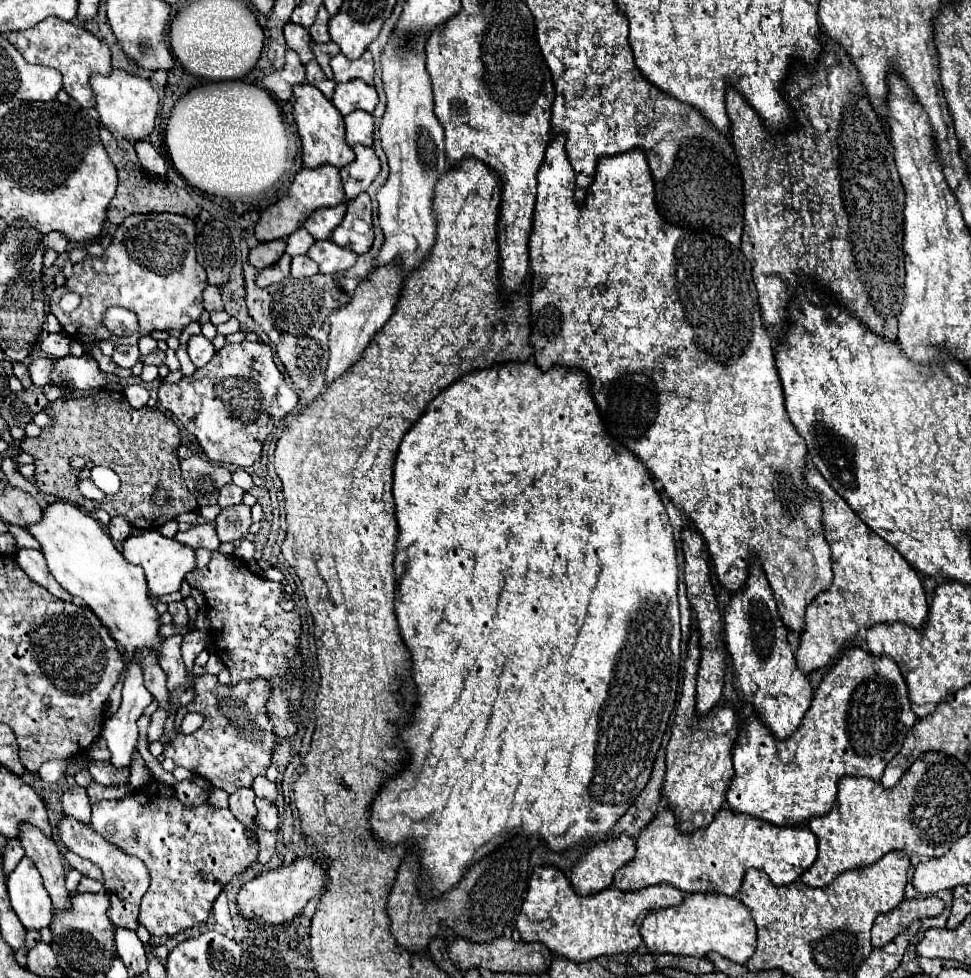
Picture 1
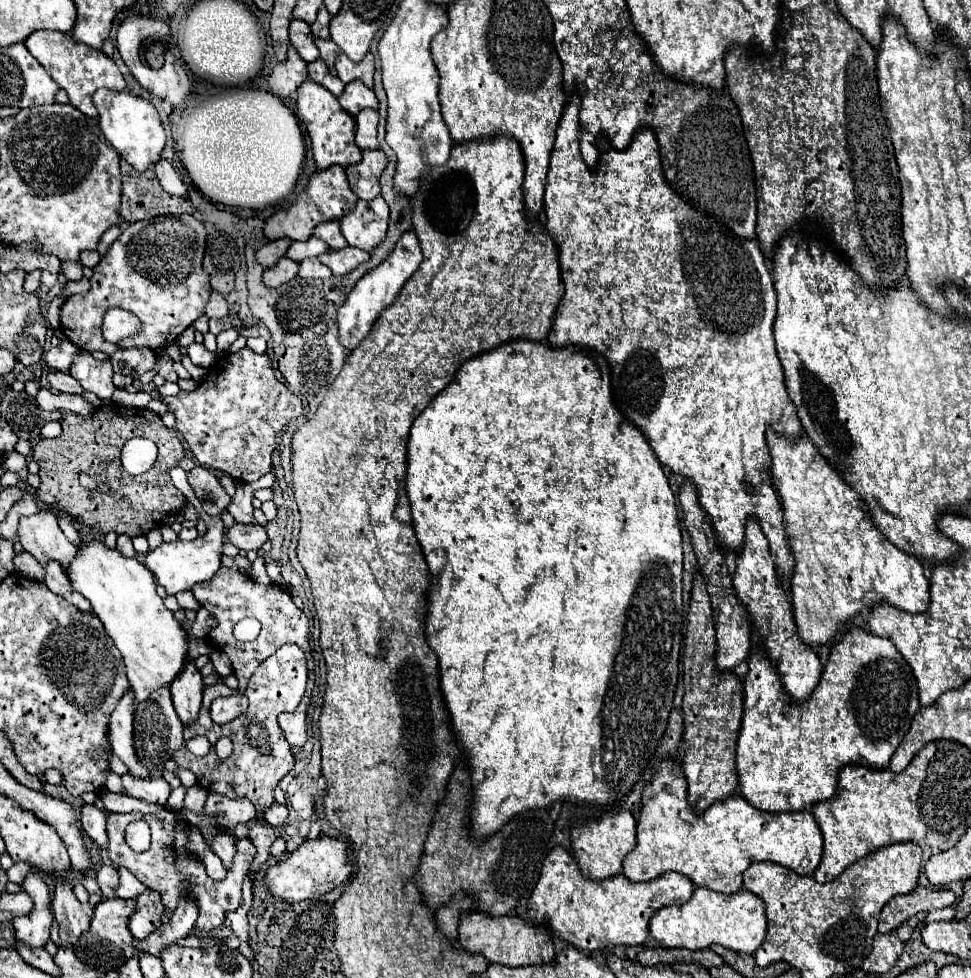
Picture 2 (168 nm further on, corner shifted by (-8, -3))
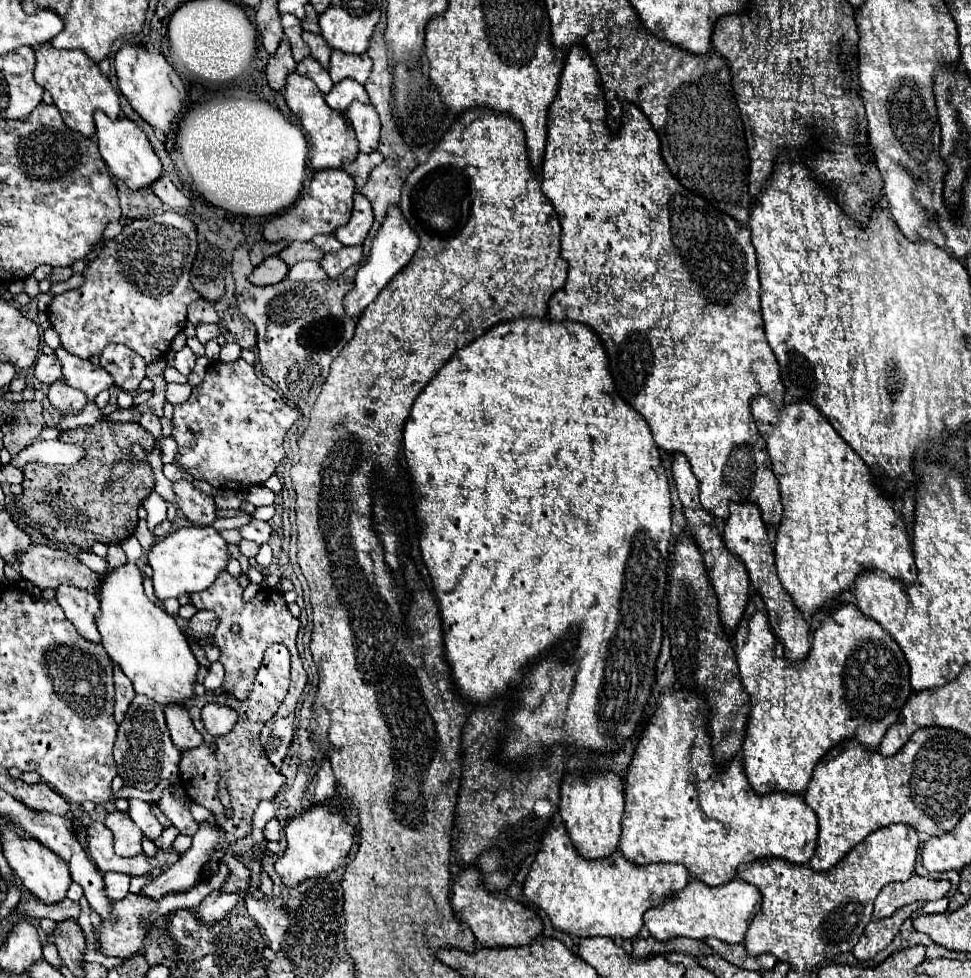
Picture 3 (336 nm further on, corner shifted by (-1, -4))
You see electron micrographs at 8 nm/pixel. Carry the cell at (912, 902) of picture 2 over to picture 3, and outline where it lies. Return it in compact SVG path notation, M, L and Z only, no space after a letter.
M914 874L906 882L886 884L876 898L874 918L882 920L882 918L894 914L894 910L898 910L910 902L916 902L916 900L938 900L948 894L950 886L952 884L948 880L932 880L932 878L924 878L918 874Z

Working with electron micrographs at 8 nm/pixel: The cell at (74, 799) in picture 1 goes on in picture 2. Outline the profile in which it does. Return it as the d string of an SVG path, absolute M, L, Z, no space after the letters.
M85 803L81 807L81 825L85 829L85 833L99 845L105 849L107 845L107 833L105 833L105 811L101 811L95 805Z

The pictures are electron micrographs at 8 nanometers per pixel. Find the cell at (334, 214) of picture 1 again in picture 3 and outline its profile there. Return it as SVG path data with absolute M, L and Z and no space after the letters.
M320 234L320 236L314 236L312 242L314 242L324 254L328 254L328 252L338 252L338 250L342 248L342 244L336 240L334 234Z

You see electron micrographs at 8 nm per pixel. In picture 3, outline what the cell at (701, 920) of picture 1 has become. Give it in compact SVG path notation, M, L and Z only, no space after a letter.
M692 878L686 884L686 888L682 888L678 894L672 894L664 904L650 908L644 914L644 924L648 926L650 934L662 942L674 936L698 938L698 940L714 936L722 942L738 944L744 940L746 928L750 924L748 920L754 918L760 902L762 902L760 890L744 882L742 878L734 878L722 886L708 886Z

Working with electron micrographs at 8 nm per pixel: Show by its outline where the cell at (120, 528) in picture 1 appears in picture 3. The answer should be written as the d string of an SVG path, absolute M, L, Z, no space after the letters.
M110 544L110 546L108 546L108 556L106 556L106 560L108 560L108 564L110 564L112 568L124 566L124 564L126 564L126 554L124 554L122 546L120 546L120 544Z

